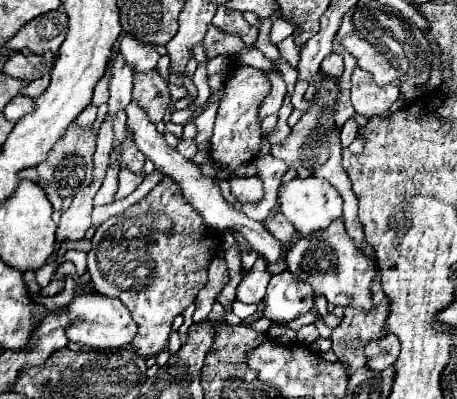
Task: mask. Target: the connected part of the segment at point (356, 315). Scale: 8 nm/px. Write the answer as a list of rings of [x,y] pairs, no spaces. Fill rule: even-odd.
[[[380,276],[374,280],[374,304],[376,308],[372,312],[346,308],[340,326],[336,326],[330,336],[334,354],[338,356],[340,362],[348,364],[350,374],[366,366],[368,362],[364,356],[366,344],[386,336],[388,302],[386,302],[386,294],[380,288]]]

